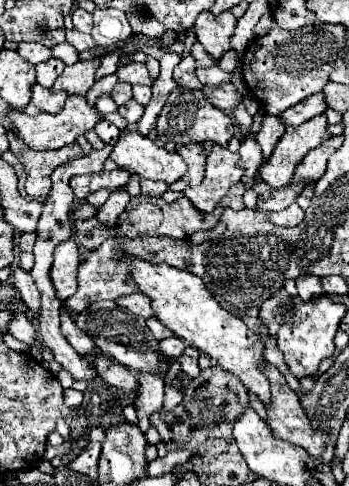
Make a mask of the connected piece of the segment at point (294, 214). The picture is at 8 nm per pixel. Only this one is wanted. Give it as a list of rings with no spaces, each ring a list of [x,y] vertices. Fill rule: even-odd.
[[[293,202],[291,206],[287,206],[285,210],[281,212],[265,212],[267,220],[275,226],[297,226],[301,220],[303,220],[303,210]]]

